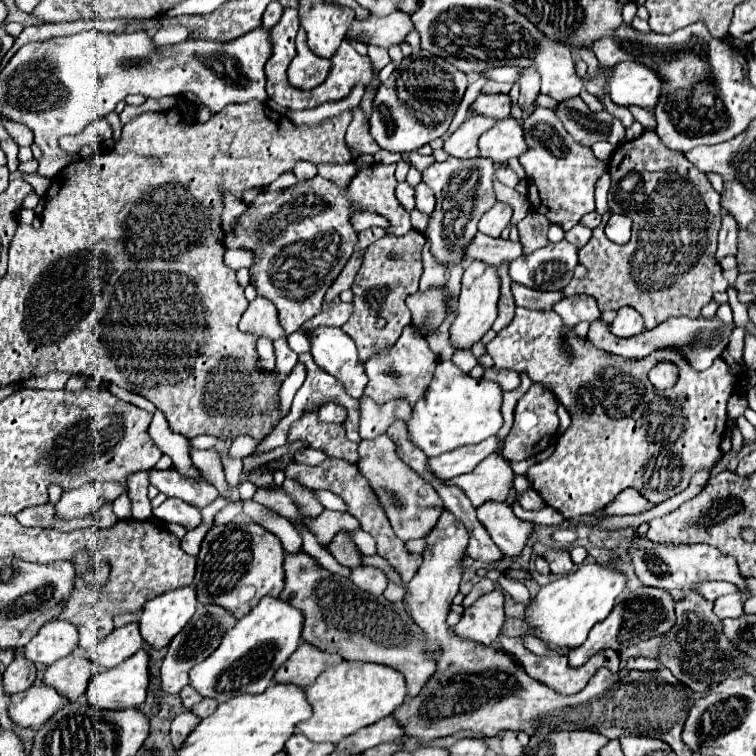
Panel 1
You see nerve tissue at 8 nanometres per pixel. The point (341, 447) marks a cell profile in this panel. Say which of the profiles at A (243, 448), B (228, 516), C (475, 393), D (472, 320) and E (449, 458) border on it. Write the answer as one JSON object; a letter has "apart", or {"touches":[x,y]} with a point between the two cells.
{"A":"apart","B":"apart","C":"apart","D":"apart","E":"apart"}

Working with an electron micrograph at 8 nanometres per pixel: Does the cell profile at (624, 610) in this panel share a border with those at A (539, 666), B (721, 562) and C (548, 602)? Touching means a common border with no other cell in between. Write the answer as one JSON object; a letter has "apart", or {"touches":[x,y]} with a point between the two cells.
{"A":{"touches":[590,657]},"B":{"touches":[657,587]},"C":{"touches":[596,623]}}

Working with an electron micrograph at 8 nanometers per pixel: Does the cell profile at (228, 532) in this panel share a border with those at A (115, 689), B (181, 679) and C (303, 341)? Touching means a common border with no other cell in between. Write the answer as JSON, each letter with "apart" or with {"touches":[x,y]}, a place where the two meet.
{"A":"apart","B":{"touches":[220,605]},"C":"apart"}

